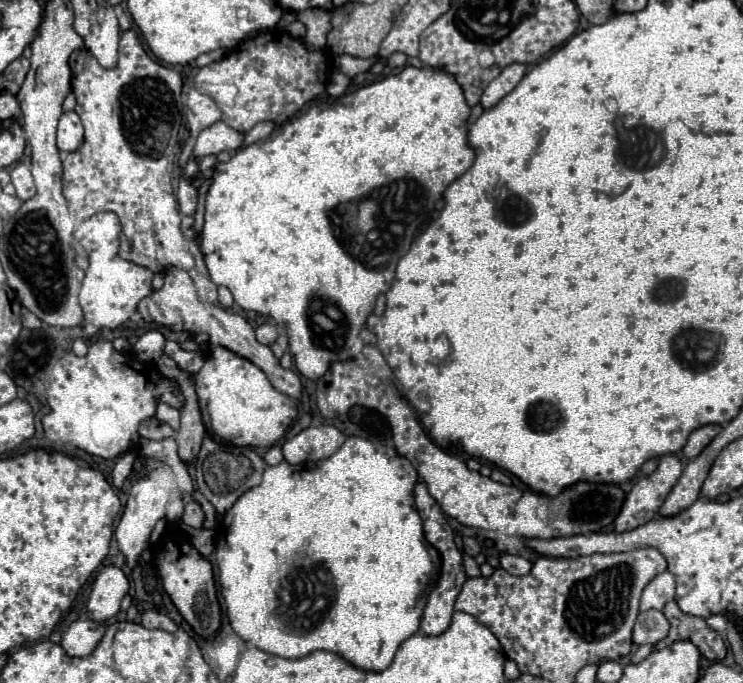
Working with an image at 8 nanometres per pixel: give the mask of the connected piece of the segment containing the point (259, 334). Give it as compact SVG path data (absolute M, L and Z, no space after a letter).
M262 324L262 326L256 328L256 340L260 344L270 346L270 344L276 342L276 336L278 336L278 332L276 332L276 326L274 324Z

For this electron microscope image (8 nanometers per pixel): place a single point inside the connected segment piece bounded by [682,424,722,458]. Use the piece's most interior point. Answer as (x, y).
(699, 439)

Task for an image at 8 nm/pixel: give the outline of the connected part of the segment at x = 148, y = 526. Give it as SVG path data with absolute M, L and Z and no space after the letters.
M144 478L138 484L132 486L130 496L128 496L128 502L126 502L126 508L124 508L124 514L122 514L122 518L120 518L118 526L116 526L116 532L114 532L114 538L118 542L118 548L124 554L126 564L130 568L136 568L142 552L148 548L150 532L154 530L154 524L164 516L166 502L168 502L168 492L162 490L162 488L158 488L152 478Z

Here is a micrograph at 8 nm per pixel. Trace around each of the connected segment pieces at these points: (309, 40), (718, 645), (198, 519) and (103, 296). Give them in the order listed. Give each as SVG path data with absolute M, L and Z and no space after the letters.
M314 8L304 10L298 14L298 20L306 26L306 38L304 44L308 50L320 50L326 46L326 36L330 32L330 12Z
M674 600L668 602L662 612L670 622L670 632L662 642L656 644L656 650L662 650L678 640L690 640L708 660L722 660L726 656L726 644L722 640L722 634L712 630L704 618L684 614Z
M188 502L186 508L184 508L184 516L182 516L182 522L190 528L202 528L204 524L204 510L198 502Z
M98 212L74 228L74 238L78 240L78 244L84 250L90 250L90 266L86 268L86 276L80 288L80 306L84 320L94 324L96 328L118 328L136 312L138 302L154 292L154 272L118 256L120 232L120 220L114 212Z

